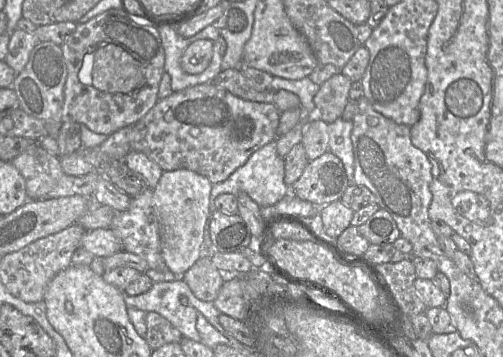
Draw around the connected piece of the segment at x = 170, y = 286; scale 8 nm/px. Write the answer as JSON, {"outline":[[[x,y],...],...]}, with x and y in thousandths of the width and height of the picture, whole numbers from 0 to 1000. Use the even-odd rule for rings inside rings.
{"outline":[[[364,782],[304,790],[292,818],[258,829],[243,818],[250,860],[282,868],[290,877],[310,874],[332,894],[364,944],[384,955],[402,955],[390,919],[394,871],[378,854],[384,818]],[[358,832],[372,832],[376,852],[364,854]]]}

